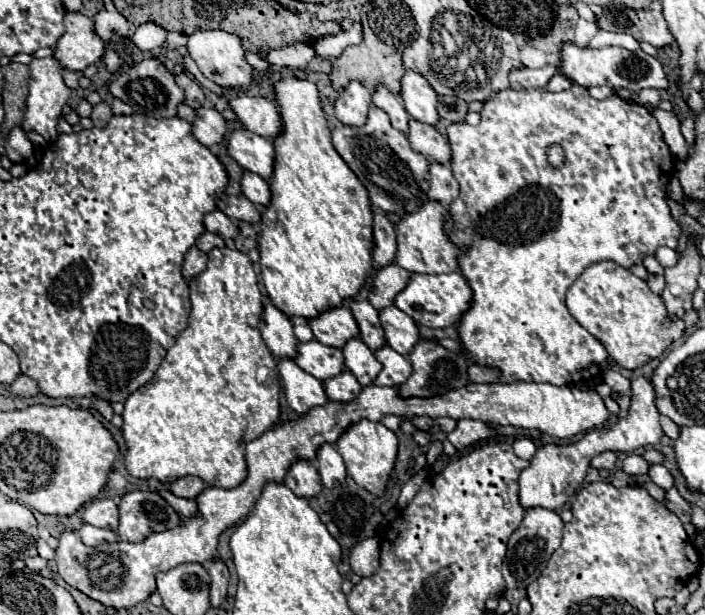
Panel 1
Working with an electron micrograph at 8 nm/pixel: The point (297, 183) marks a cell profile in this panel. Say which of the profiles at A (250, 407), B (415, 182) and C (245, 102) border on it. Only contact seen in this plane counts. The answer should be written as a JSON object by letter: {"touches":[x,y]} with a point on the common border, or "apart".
{"A":{"touches":[260,282]},"B":{"touches":[351,170]},"C":{"touches":[281,119]}}

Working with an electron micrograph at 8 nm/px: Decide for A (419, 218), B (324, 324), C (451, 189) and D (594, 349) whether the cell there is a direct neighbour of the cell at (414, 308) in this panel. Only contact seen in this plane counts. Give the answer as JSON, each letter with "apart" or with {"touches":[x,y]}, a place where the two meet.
{"A":{"touches":[434,273]},"B":"apart","C":"apart","D":{"touches":[472,294]}}

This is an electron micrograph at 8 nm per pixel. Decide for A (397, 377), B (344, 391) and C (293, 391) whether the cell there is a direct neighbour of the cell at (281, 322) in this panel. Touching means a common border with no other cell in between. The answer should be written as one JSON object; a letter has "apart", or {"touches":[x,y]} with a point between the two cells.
{"A":"apart","B":"apart","C":{"touches":[286,358]}}

